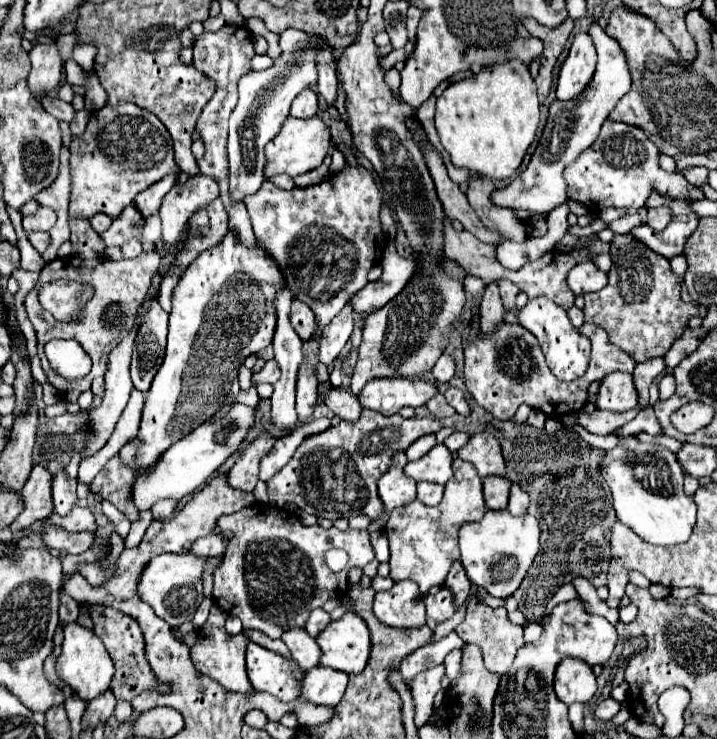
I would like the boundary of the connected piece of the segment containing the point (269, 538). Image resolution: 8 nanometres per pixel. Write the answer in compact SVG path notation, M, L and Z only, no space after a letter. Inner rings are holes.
M253 504L253 506L247 506L247 508L243 508L243 510L239 510L239 512L235 512L235 514L229 514L229 516L221 516L221 518L219 518L219 520L217 520L217 526L219 526L219 528L225 528L225 530L229 530L229 532L233 532L233 538L231 538L231 542L229 542L229 546L227 546L227 552L225 552L225 554L223 554L223 560L221 560L221 564L219 564L219 566L217 566L217 572L215 572L215 580L213 580L213 600L215 600L215 604L217 604L217 606L219 606L219 608L221 608L221 610L225 610L225 612L227 612L227 614L231 614L231 616L237 616L237 618L239 618L239 620L241 620L241 622L243 622L243 628L255 628L255 630L261 630L261 632L265 632L265 634L267 634L267 636L269 636L269 638L281 638L281 636L283 636L283 632L287 632L287 628L303 628L303 626L305 626L305 620L307 620L307 618L309 618L309 612L313 612L313 610L315 610L315 608L323 608L323 604L325 604L325 602L329 602L329 600L335 600L335 598L337 598L337 596L341 596L341 594L345 594L345 592L347 592L347 572L349 572L349 568L353 568L353 566L365 566L365 564L367 564L367 562L371 562L371 560L373 560L373 558L375 558L375 552L373 552L373 548L371 548L371 542L369 542L369 532L367 532L367 530L351 530L351 528L349 528L349 530L345 530L345 532L341 532L341 530L337 530L337 528L329 528L329 530L325 530L325 528L321 528L321 526L319 526L319 524L315 524L315 526L303 526L303 524L301 524L301 522L299 522L299 518L297 518L297 516L295 516L295 514L293 514L293 512L287 512L287 510L283 510L283 508L277 508L277 506L271 506L271 504ZM329 548L341 548L341 550L347 550L347 554L349 554L349 564L347 564L347 568L345 568L345 580L343 580L343 574L337 574L337 572L333 572L333 570L329 570L329 566L327 566L327 564L325 564L325 558L323 558L323 554L325 554L325 552L327 552L327 550L329 550Z

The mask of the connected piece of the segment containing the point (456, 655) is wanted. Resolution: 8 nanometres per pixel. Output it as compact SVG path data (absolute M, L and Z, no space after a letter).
M453 650L451 656L445 658L445 666L447 666L447 678L451 678L451 682L461 674L461 650Z

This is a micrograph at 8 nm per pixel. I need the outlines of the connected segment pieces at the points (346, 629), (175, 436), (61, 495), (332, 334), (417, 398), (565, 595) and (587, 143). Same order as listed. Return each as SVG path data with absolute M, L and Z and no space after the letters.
M345 612L339 620L331 620L329 626L317 636L317 644L323 650L319 662L321 666L357 674L363 672L369 662L369 628L355 612Z
M231 232L219 246L201 252L189 264L171 296L173 310L169 314L167 352L161 368L153 378L153 384L147 392L147 400L143 406L143 418L139 428L139 438L143 440L143 444L137 452L135 468L153 466L157 458L173 442L193 432L223 406L225 398L231 394L231 384L237 378L237 370L243 364L243 360L251 354L259 354L273 340L275 330L273 298L281 286L283 276L277 270L277 264L265 254L265 250L239 246Z
M57 472L53 478L53 502L55 502L55 512L59 516L67 516L73 506L77 504L77 494L75 494L75 480L69 480L63 472Z
M349 304L331 320L329 326L323 328L323 338L319 342L319 360L323 364L331 364L343 350L345 342L353 332L353 310Z
M383 378L383 380L371 380L357 396L359 402L375 412L381 412L385 416L397 414L401 408L411 406L419 408L425 406L425 402L437 394L437 388L431 382L423 380L407 380L407 378Z
M573 584L561 586L561 590L549 600L549 604L547 604L547 614L549 614L549 610L551 610L553 606L557 606L557 604L561 604L561 602L567 602L567 600L573 600L573 598L577 598L577 592L575 592Z
M591 20L589 34L593 38L593 44L599 54L597 70L593 74L593 80L589 86L585 86L585 92L577 96L577 100L555 100L549 106L549 116L543 128L543 134L539 138L539 144L531 156L529 166L517 176L511 186L495 190L491 194L493 204L501 208L511 208L511 210L527 210L527 212L549 212L555 206L563 204L567 200L565 194L565 180L563 180L563 170L577 160L581 152L593 146L593 142L599 136L601 124L607 120L609 112L617 106L617 102L631 90L631 76L627 68L627 60L619 44L603 32L603 28Z

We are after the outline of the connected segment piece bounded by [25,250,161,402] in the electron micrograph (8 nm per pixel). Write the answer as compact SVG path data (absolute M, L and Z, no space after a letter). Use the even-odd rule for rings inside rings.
M157 250L153 252L143 252L137 258L131 260L111 260L111 258L91 258L91 260L81 260L79 256L69 256L69 258L57 258L53 262L49 262L41 274L39 274L39 282L37 286L25 296L25 310L27 316L37 332L37 348L39 348L39 358L41 358L41 366L47 374L47 380L59 390L59 394L67 400L67 402L77 402L79 394L91 388L91 382L95 376L105 376L105 368L107 368L107 360L109 360L109 352L125 338L125 332L129 332L129 328L133 328L133 316L137 316L137 308L141 306L141 290L147 292L147 284L151 282L151 276L161 270L161 256ZM57 278L75 278L75 282L79 284L89 284L93 288L93 298L85 304L85 312L81 312L81 316L77 318L77 322L47 322L43 320L41 314L41 304L37 300L39 296L39 288L51 280ZM53 338L73 338L77 342L81 342L81 346L85 348L85 352L91 356L93 360L93 370L77 380L77 382L67 382L65 378L57 376L49 364L47 358L43 354L43 346L53 340Z

